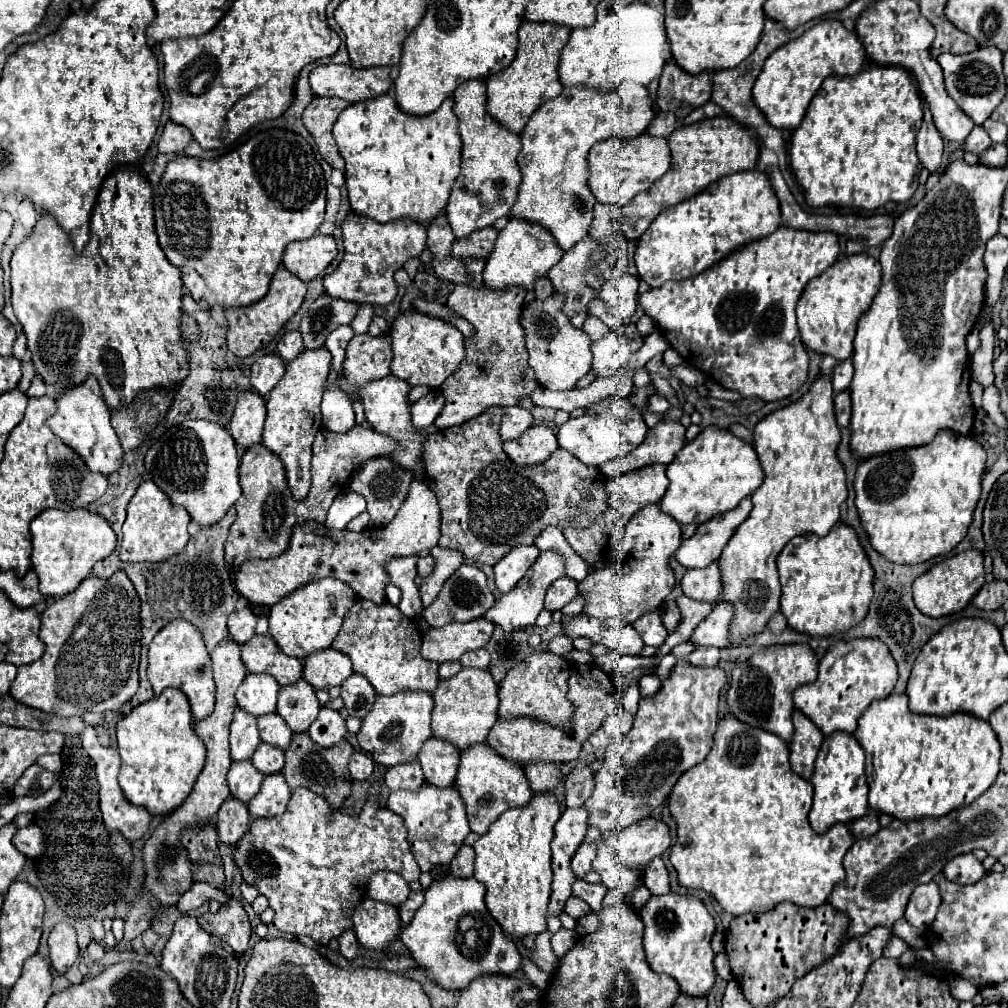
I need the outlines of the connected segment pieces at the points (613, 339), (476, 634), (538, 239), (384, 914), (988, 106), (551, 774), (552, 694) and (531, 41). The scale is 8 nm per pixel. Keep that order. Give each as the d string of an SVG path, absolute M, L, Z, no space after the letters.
M610 330L606 336L592 344L592 370L598 376L622 376L628 368L630 338Z
M476 618L472 622L448 622L440 628L430 628L424 634L422 656L438 664L448 660L460 660L468 650L484 648L494 632L494 624Z
M510 218L506 228L498 232L496 246L488 256L484 268L484 284L494 290L510 284L530 290L534 286L534 280L538 276L544 276L558 262L558 258L562 258L562 254L564 250L560 250L560 246L552 242L552 234L548 234L544 226L532 226L532 222L520 222L520 218Z
M362 898L354 910L354 934L366 948L384 950L400 932L396 906L386 906L372 898Z
M980 48L970 54L940 54L938 64L944 70L944 82L948 94L954 98L954 102L974 120L984 122L990 118L994 108L1002 102L1006 94L1004 74L1002 74L1002 52L996 48Z
M530 762L524 766L524 772L534 792L552 792L562 778L560 768L550 762Z
M534 652L520 666L512 668L500 682L500 706L498 714L502 720L516 716L532 716L554 726L568 726L576 706L568 702L568 676L570 664L552 652Z
M530 20L522 22L518 30L518 38L520 38L518 54L514 62L506 66L506 70L500 70L498 74L486 80L488 112L508 130L520 134L528 118L534 114L534 110L542 102L556 98L562 92L564 86L558 76L558 62L560 62L560 52L570 38L570 32L572 32L570 28L552 22L530 22Z

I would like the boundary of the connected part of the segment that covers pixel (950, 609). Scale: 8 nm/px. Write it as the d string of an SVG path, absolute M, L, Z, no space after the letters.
M966 550L960 552L952 558L944 558L942 562L934 564L930 570L926 570L922 576L916 578L916 582L912 584L912 592L914 592L914 602L916 606L932 616L932 618L940 618L940 616L948 616L948 614L956 614L960 612L974 596L976 592L982 588L984 584L984 556L980 550Z

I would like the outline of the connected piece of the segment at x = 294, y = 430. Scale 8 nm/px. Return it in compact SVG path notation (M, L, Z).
M326 348L302 350L292 362L286 364L286 374L278 382L278 386L266 398L266 426L262 444L268 446L286 466L288 486L296 500L306 498L310 490L310 458L312 458L312 442L316 432L322 428L320 402L324 394L324 386L330 374L330 352Z

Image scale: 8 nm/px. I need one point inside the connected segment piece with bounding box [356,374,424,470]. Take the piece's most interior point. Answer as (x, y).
(386, 404)

